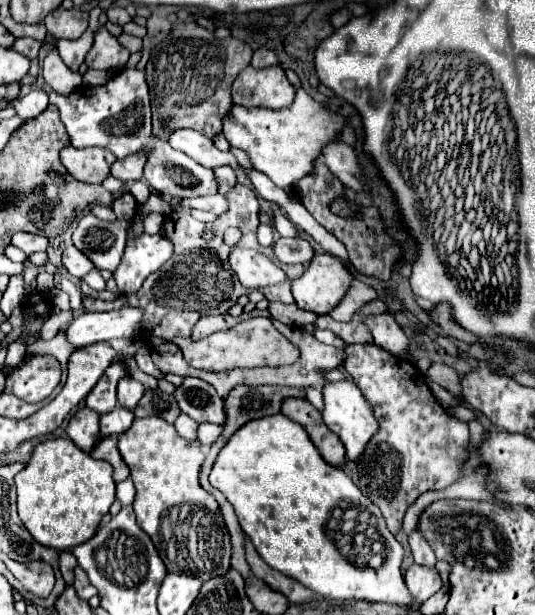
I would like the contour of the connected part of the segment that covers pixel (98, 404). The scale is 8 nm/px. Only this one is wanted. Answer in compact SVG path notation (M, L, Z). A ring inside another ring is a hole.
M113 364L107 368L107 372L103 374L103 378L97 382L97 386L89 392L87 396L87 408L95 410L97 414L105 414L105 412L111 412L115 406L117 406L117 382L127 376L129 372L125 370L123 364Z

